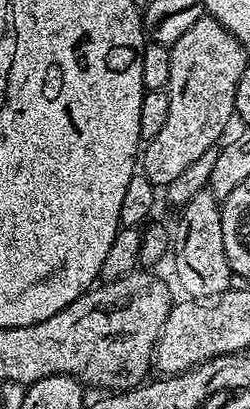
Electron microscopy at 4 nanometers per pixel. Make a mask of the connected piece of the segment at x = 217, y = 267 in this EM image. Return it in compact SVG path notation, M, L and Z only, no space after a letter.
M207 189L196 193L196 197L192 197L192 201L185 203L181 211L186 228L182 231L182 240L179 243L175 242L172 247L174 275L189 298L203 301L213 299L214 296L231 290L232 287L228 253L224 253L220 201Z

